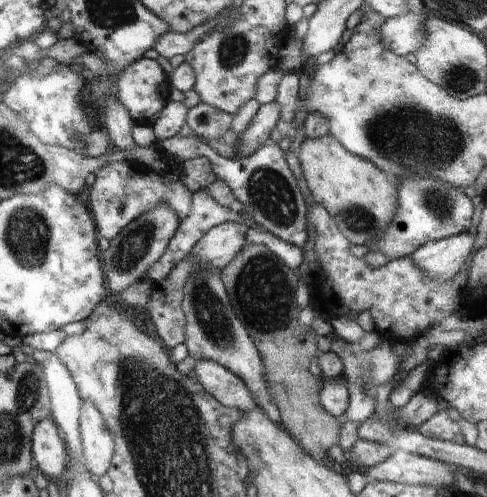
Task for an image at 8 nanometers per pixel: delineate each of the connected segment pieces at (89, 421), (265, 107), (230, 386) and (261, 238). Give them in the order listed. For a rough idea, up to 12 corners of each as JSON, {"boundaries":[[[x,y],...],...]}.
{"boundaries":[[[81,403],[85,465],[107,474],[115,444],[101,412]],[[276,100],[263,104],[240,135],[238,156],[267,142],[281,119]],[[196,361],[192,374],[220,404],[258,407],[244,381],[220,363]],[[248,227],[248,243],[266,245],[291,269],[304,266],[302,248]]]}

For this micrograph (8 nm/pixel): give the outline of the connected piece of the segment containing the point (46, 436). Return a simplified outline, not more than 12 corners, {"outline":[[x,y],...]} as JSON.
{"outline":[[52,418],[33,434],[34,460],[52,480],[64,470],[66,446]]}

